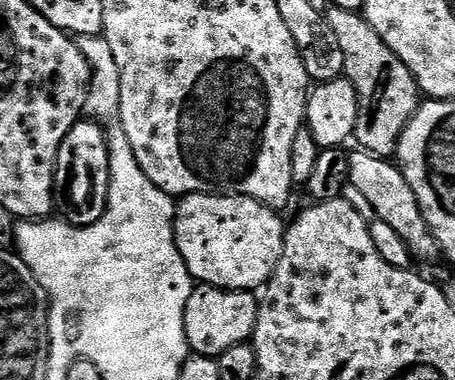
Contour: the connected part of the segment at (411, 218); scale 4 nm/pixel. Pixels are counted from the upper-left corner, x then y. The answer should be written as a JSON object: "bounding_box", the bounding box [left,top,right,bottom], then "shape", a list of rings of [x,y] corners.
{"bounding_box":[348,149,437,262],"shape":[[[361,149],[349,153],[348,159],[350,160],[348,185],[358,188],[358,192],[366,196],[370,208],[374,208],[376,217],[386,220],[386,224],[391,224],[394,232],[398,232],[398,236],[406,240],[406,248],[410,248],[413,259],[420,261],[421,258],[422,261],[428,262],[432,257],[437,257],[436,238],[418,208],[414,188],[406,184],[406,176],[400,170],[399,165],[395,161],[379,158],[376,154],[370,154],[367,150]]]}

